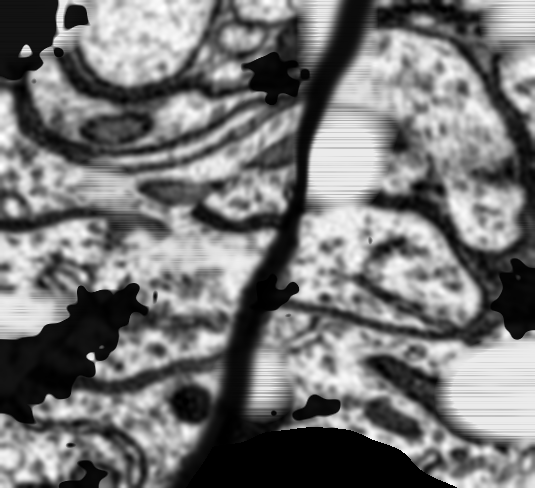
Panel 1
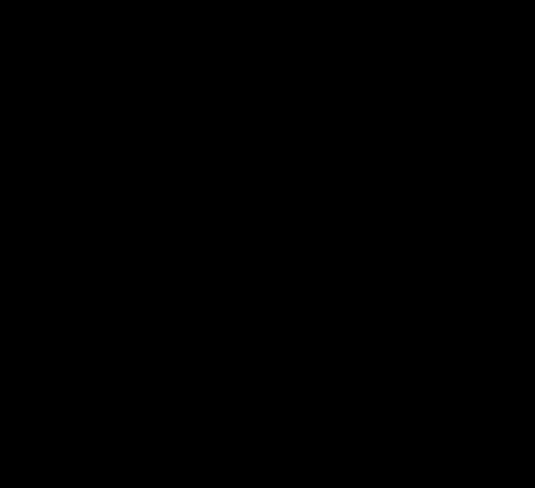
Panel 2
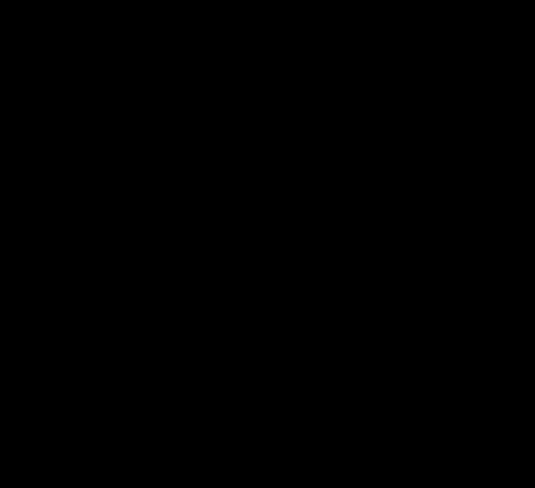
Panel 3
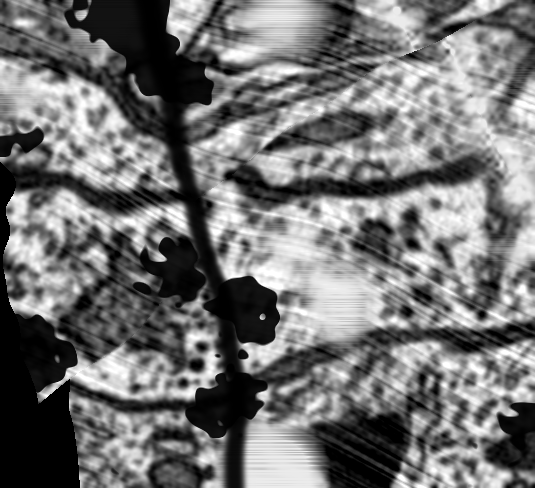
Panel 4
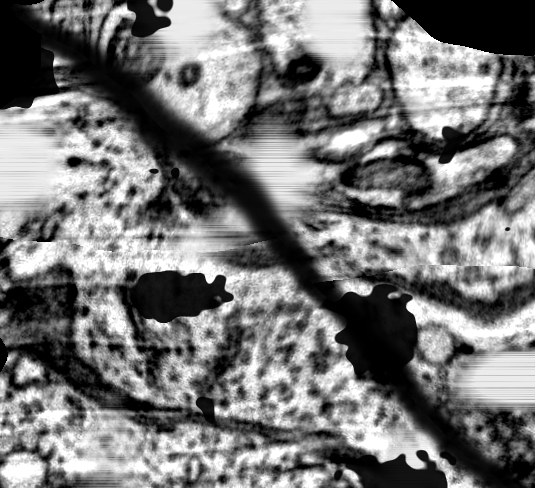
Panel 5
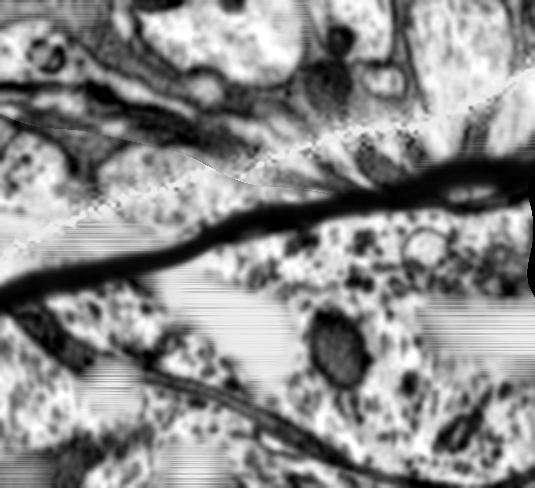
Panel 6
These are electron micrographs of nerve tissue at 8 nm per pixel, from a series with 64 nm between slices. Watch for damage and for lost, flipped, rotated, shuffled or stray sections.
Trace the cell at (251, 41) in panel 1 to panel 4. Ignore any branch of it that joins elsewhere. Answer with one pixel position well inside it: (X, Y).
(239, 21)

